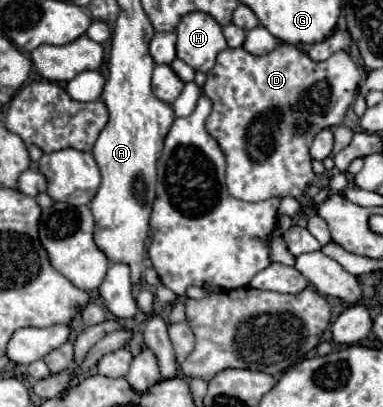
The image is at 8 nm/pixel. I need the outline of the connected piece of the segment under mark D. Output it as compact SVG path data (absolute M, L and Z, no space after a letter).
M279 44L273 52L265 54L265 56L253 56L249 54L245 48L227 48L223 50L219 56L217 56L217 62L213 66L213 70L209 70L207 74L207 82L203 86L203 94L213 102L213 110L205 122L207 126L207 132L219 142L221 150L225 152L225 158L227 158L227 190L233 198L237 200L245 200L245 202L259 202L259 200L267 200L267 198L285 198L285 196L293 196L293 198L299 198L303 196L305 188L313 182L315 178L315 172L311 170L311 154L309 154L309 146L313 142L313 138L325 130L325 128L333 128L337 124L343 122L349 106L353 104L355 96L357 96L357 86L359 86L359 70L357 66L353 64L351 56L347 52L335 52L331 58L327 58L325 62L313 62L303 50L299 50L297 46L293 44Z

